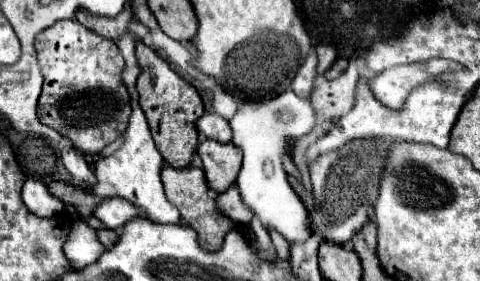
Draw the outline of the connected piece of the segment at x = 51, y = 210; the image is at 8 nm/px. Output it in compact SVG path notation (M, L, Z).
M28 179L22 189L22 201L26 207L38 217L52 217L64 211L64 203L60 203L52 193L48 193L48 185L36 179Z

